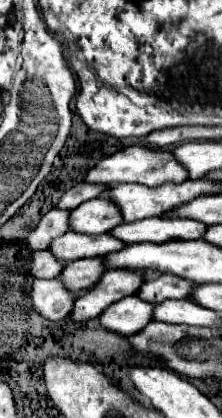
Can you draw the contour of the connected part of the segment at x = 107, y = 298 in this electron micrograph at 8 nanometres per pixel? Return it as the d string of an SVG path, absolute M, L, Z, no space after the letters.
M108 270L88 290L74 300L74 308L68 314L72 322L88 322L98 318L106 306L136 292L136 286L144 280L144 274L132 274L132 270Z

